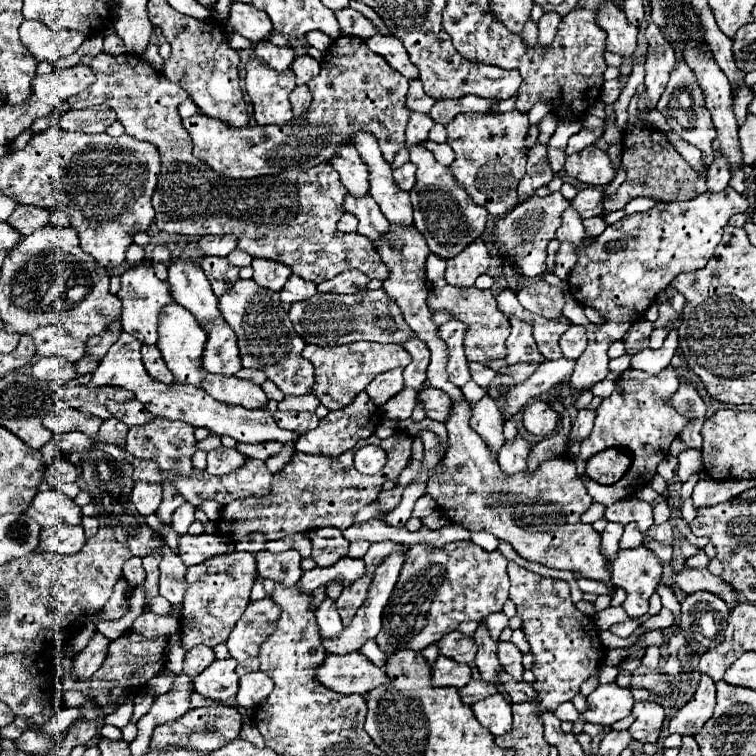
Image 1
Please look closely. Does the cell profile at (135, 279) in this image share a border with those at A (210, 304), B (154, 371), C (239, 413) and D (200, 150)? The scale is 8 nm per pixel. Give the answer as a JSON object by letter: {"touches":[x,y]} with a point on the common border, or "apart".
{"A":{"touches":[169,290]},"B":{"touches":[149,345]},"C":{"touches":[133,336]},"D":"apart"}

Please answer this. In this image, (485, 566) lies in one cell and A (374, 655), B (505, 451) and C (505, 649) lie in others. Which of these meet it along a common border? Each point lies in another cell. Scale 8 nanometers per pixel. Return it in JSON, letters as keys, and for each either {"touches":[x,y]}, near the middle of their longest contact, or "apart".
{"A":{"touches":[380,648]},"B":"apart","C":"apart"}

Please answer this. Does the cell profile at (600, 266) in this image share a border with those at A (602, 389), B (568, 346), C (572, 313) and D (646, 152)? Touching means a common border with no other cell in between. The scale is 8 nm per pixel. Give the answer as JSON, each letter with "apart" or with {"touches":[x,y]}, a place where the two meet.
{"A":{"touches":[598,382]},"B":{"touches":[586,344]},"C":{"touches":[578,303]},"D":{"touches":[683,200]}}

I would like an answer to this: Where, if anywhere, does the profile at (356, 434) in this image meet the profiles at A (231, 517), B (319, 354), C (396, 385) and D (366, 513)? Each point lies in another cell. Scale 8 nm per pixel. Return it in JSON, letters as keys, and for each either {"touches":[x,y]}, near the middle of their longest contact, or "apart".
{"A":{"touches":[335,456]},"B":{"touches":[349,403]},"C":{"touches":[371,399]},"D":"apart"}

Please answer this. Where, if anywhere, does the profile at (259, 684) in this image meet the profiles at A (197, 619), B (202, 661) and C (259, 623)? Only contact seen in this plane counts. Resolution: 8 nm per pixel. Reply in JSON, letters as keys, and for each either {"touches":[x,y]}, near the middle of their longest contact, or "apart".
{"A":"apart","B":"apart","C":{"touches":[249,672]}}

